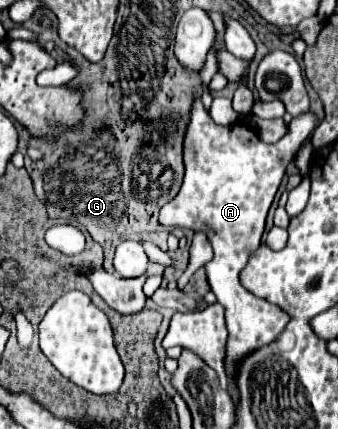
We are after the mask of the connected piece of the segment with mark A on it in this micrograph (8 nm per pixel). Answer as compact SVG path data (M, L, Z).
M196 99L192 107L190 125L184 139L184 165L186 175L180 193L160 209L160 223L172 227L188 227L192 231L204 231L214 247L214 259L204 267L210 287L218 297L218 303L226 309L228 325L228 343L226 343L226 375L228 391L238 407L238 387L236 377L240 363L278 339L284 327L290 321L290 315L280 307L250 295L240 285L240 271L248 261L250 251L260 245L268 209L274 201L278 185L284 177L286 165L290 163L294 151L302 141L316 129L318 115L306 111L292 119L290 131L286 137L274 145L262 143L254 131L242 125L216 125L210 115L204 111L202 101Z

